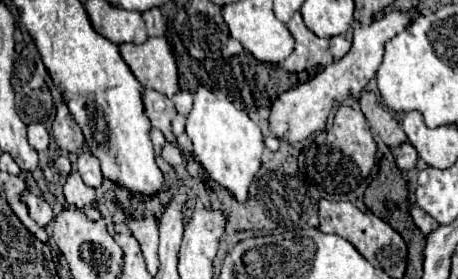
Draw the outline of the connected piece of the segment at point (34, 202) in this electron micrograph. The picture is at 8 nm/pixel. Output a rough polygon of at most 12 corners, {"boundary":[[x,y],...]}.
{"boundary":[[33,192],[21,194],[29,216],[47,226],[55,214],[53,208]]}

